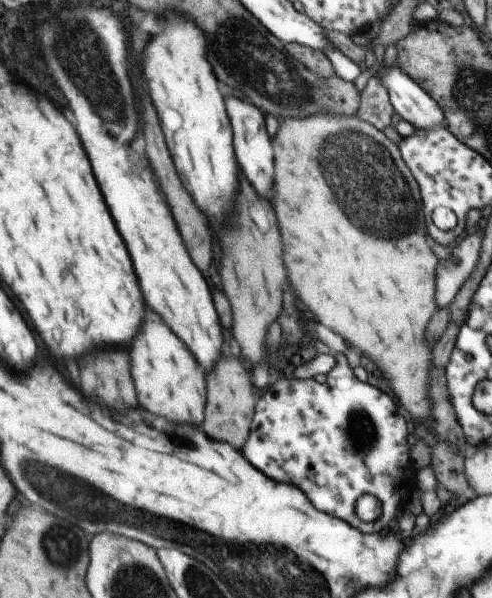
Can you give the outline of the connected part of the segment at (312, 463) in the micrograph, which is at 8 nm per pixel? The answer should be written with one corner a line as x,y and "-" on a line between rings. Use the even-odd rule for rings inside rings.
333,352
332,356
334,367
325,373
323,383
308,377
301,380
281,377
256,396
253,420
242,453
246,453
246,457
250,457
266,477
298,485
317,510
350,523
362,533
378,533
392,523
390,519
394,517
400,501
407,503
416,489
416,465
410,463
411,455
408,455
406,447
406,421
386,393
356,379
344,354
-
365,495
375,497
381,509
378,517
368,523
354,513
354,503

